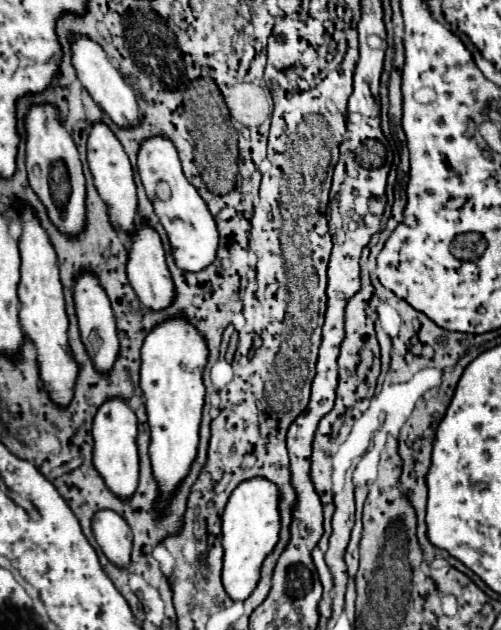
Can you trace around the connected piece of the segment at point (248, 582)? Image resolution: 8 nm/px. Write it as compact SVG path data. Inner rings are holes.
M264 478L244 480L230 496L222 514L222 548L224 568L222 584L232 602L244 602L258 584L260 566L264 556L272 552L278 542L280 516L278 516L278 492L276 486Z

